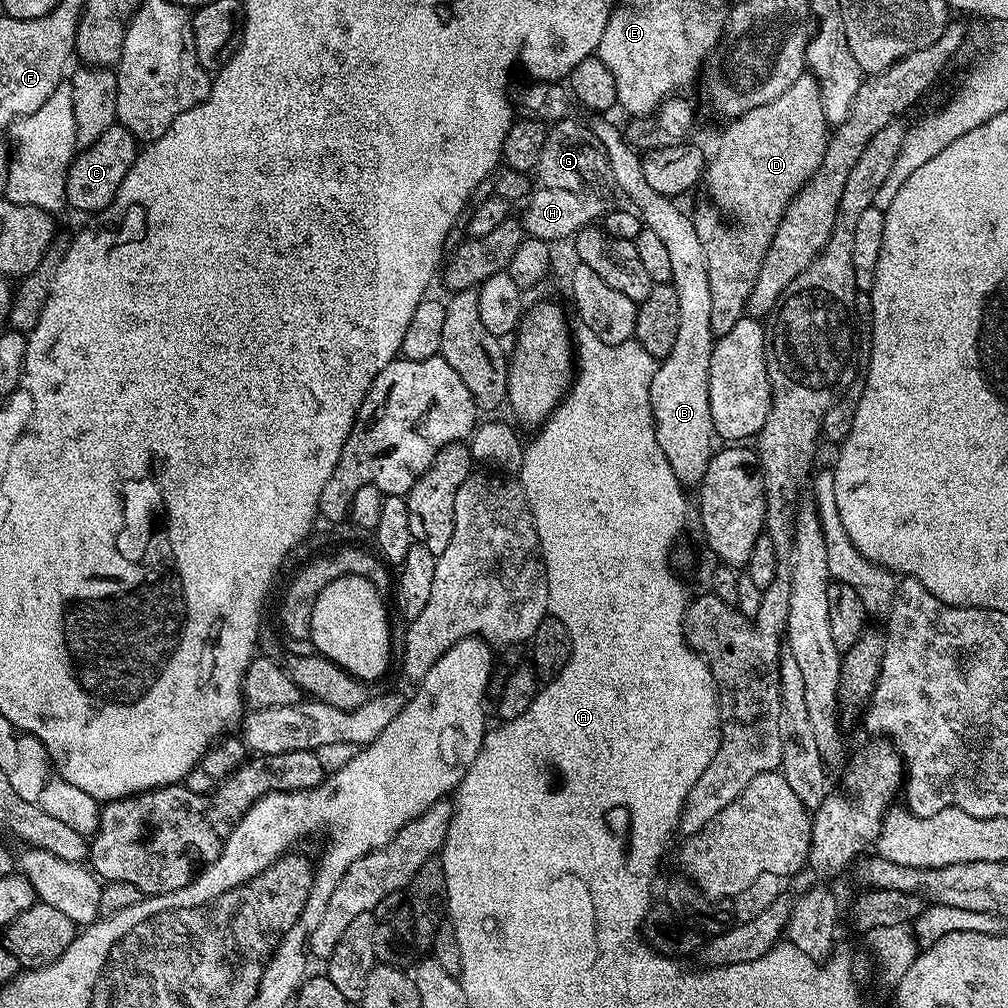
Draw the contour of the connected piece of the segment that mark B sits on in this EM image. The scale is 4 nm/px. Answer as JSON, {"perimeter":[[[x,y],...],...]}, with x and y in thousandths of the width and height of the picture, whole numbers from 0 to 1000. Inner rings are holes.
{"perimeter":[[[595,117],[589,126],[589,138],[604,156],[609,157],[609,179],[619,183],[619,190],[629,202],[636,221],[649,229],[664,250],[666,278],[673,299],[673,330],[665,351],[652,362],[645,383],[653,442],[661,450],[669,470],[680,482],[693,481],[708,447],[707,417],[703,403],[703,359],[709,333],[704,323],[705,293],[703,272],[696,252],[688,215],[677,210],[666,195],[653,192],[641,181],[636,152],[625,146],[622,138],[603,120]]]}

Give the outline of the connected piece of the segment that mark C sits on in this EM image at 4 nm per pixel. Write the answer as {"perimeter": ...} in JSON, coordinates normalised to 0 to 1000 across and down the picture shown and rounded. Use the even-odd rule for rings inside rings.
{"perimeter":[[[114,121],[109,124],[95,141],[87,146],[80,146],[71,156],[71,164],[67,167],[65,177],[65,199],[72,202],[79,210],[94,212],[117,192],[117,185],[121,185],[121,177],[129,169],[129,165],[135,160],[137,140],[129,133],[129,129],[122,127]]]}

